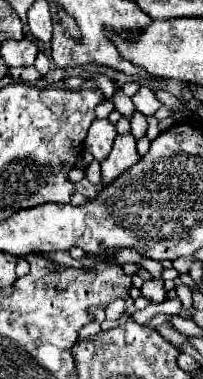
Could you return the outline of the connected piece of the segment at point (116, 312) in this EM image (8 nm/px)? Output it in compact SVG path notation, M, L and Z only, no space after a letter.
M115 298L105 312L107 312L107 320L117 320L125 312L125 298Z

